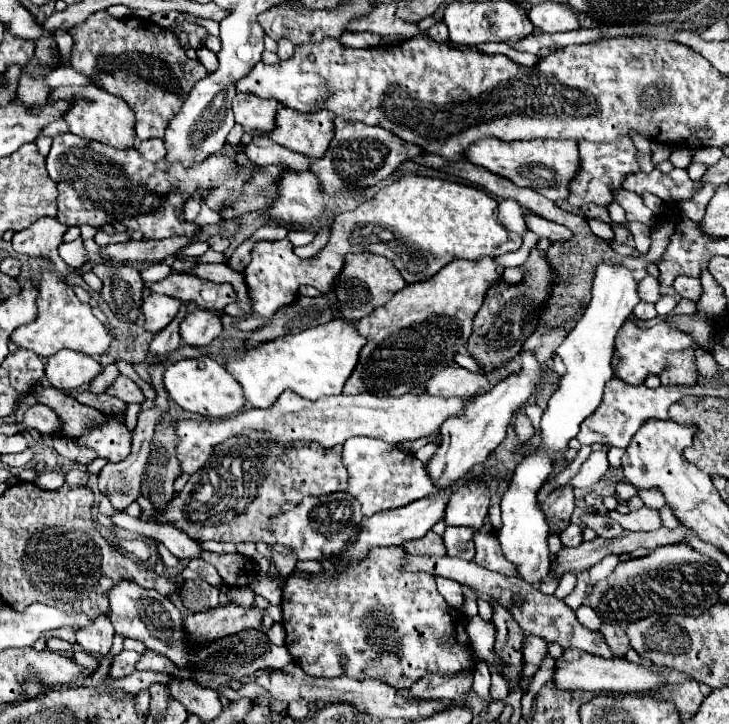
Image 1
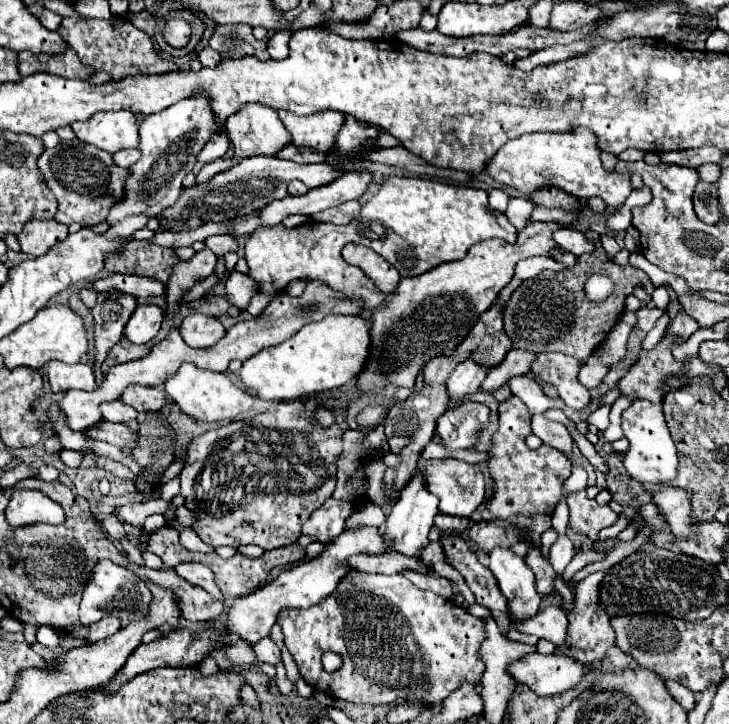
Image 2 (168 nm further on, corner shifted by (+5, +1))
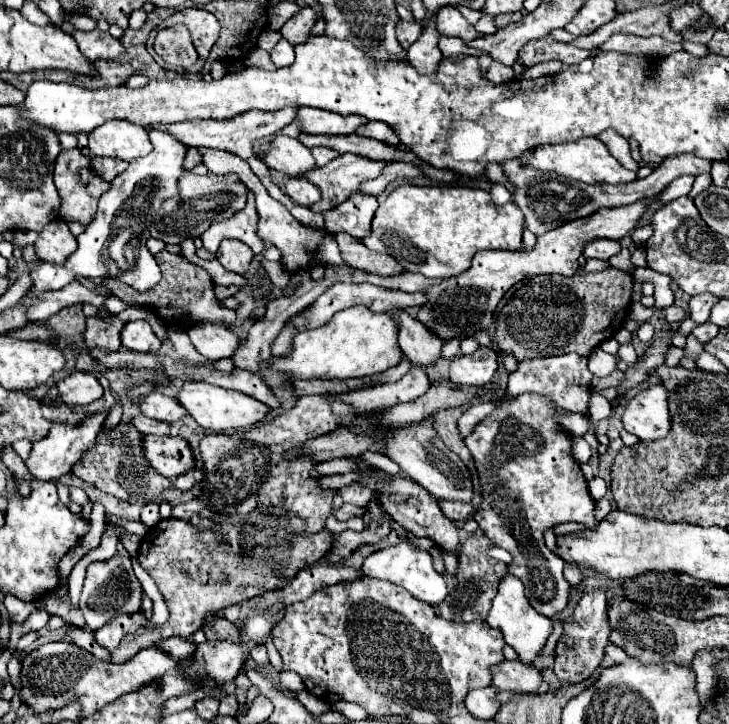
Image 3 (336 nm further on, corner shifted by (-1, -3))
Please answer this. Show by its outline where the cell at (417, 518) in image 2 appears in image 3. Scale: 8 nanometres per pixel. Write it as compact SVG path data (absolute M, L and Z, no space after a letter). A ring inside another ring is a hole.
M398 542L396 546L392 548L384 548L380 552L374 552L370 554L364 564L362 564L362 570L364 570L364 576L368 578L378 578L378 580L386 580L386 582L392 582L396 586L402 586L404 590L408 590L414 598L420 598L422 602L428 602L432 606L440 604L448 590L446 590L446 582L444 582L444 576L438 574L434 568L432 568L432 558L428 552L424 550L418 550L418 548L412 548L408 542Z

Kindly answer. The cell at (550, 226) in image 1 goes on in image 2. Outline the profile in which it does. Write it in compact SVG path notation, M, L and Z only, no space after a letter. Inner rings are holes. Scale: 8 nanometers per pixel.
M558 228L554 232L554 242L566 250L566 252L572 252L576 256L580 254L586 254L586 252L592 252L594 250L594 244L590 240L586 240L586 236L578 230L572 230L572 228Z

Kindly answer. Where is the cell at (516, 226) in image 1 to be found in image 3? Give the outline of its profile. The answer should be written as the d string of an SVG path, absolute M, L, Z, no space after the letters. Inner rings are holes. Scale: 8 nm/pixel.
M492 184L490 196L492 196L492 200L494 200L496 204L506 204L506 202L512 198L510 192L508 192L508 188L506 188L504 184Z

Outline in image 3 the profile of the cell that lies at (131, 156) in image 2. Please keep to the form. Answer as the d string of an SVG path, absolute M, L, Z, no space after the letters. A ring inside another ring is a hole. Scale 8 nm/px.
M94 156L88 166L92 166L94 174L100 174L100 178L104 178L106 182L110 182L120 172L124 172L128 168L128 162L122 162L118 158L98 158L98 156Z

